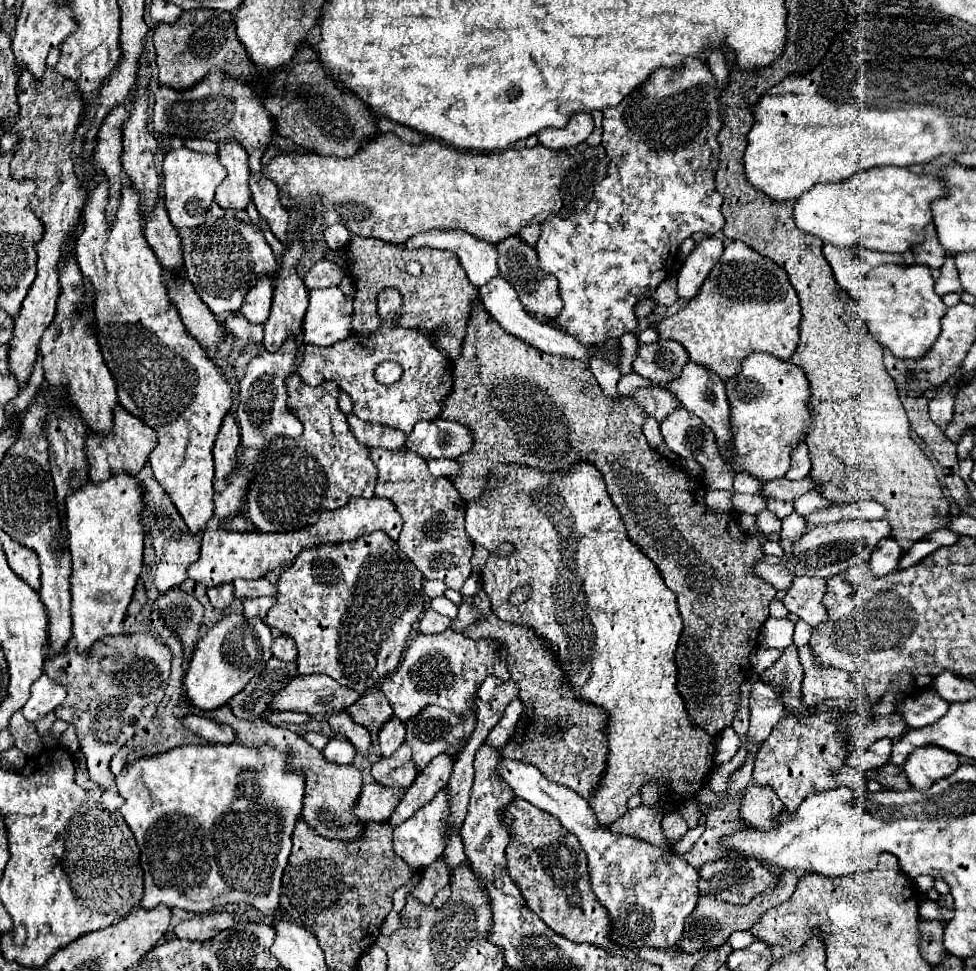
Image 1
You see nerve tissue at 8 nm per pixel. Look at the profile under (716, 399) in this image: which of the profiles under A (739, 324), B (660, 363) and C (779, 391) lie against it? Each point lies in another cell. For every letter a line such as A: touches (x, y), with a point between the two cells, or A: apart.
A: touches (707, 368)
B: touches (676, 376)
C: touches (728, 413)

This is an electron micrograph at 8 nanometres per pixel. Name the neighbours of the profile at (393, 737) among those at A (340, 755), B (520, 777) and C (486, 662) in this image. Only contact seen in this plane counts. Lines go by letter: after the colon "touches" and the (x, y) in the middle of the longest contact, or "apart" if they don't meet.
A: apart
B: apart
C: touches (399, 718)

